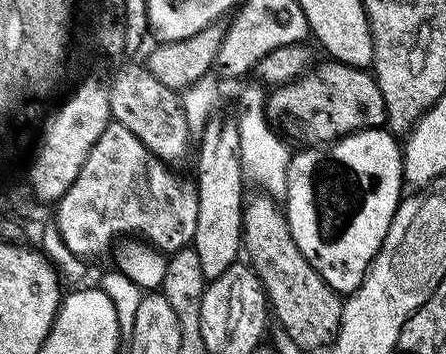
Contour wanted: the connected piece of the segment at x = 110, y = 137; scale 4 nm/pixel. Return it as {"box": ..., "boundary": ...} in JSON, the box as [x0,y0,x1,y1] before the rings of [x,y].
{"box":[55,122,197,257],"boundary":[[[109,122],[99,141],[91,145],[79,177],[55,204],[62,241],[80,257],[105,255],[113,239],[122,237],[140,237],[162,253],[190,246],[196,231],[197,189],[192,182],[181,184],[173,171],[172,166],[152,155],[131,129]]]}

